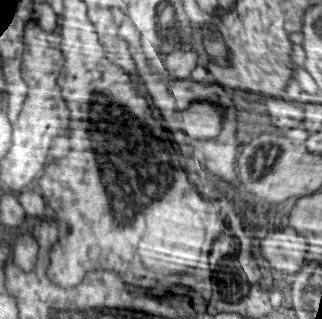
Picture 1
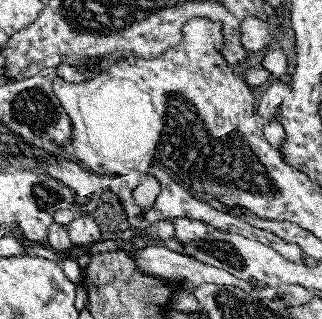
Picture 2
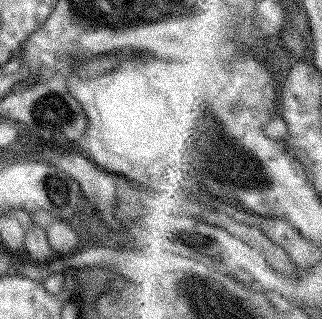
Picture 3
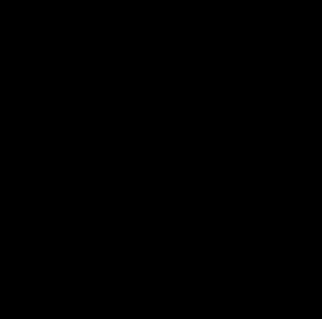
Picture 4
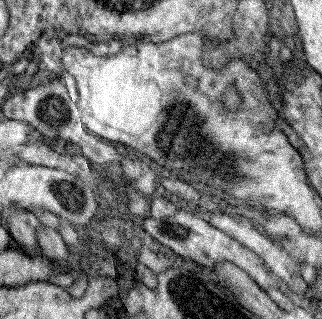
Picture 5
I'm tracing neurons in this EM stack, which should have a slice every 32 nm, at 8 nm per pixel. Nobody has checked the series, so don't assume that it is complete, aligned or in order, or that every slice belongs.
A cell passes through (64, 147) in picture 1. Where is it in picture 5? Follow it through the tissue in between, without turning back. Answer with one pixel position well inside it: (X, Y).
(294, 140)

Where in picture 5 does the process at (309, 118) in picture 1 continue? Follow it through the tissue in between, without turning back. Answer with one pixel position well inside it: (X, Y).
(51, 242)

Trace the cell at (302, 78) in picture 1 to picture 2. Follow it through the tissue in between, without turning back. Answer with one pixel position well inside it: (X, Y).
(72, 270)

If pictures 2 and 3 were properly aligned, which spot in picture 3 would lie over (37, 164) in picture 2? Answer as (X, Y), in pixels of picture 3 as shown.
(53, 160)

